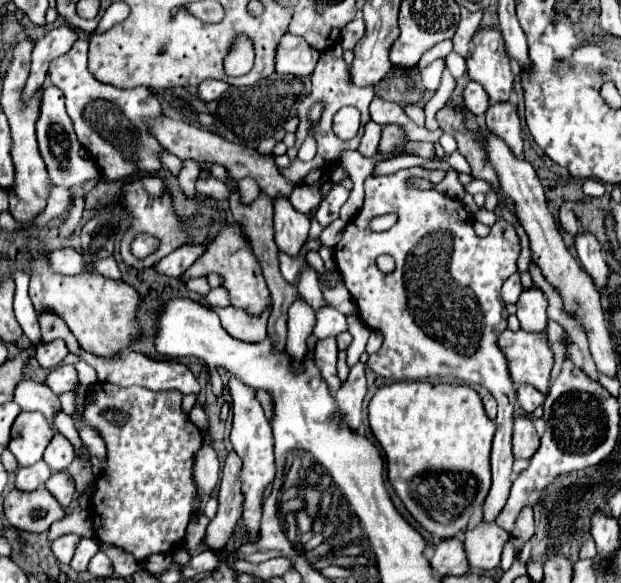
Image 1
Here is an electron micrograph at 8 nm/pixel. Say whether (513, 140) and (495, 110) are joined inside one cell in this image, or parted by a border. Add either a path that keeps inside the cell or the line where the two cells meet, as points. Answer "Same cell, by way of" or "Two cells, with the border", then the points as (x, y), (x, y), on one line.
Same cell, by way of (513, 133)

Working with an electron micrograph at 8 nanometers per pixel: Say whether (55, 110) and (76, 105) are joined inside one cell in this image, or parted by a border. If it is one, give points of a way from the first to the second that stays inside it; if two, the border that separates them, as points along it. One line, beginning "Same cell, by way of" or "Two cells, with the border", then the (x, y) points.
Two cells, with the border (48, 82), (61, 89), (62, 94), (64, 94), (67, 113), (73, 122), (76, 136), (82, 147)

